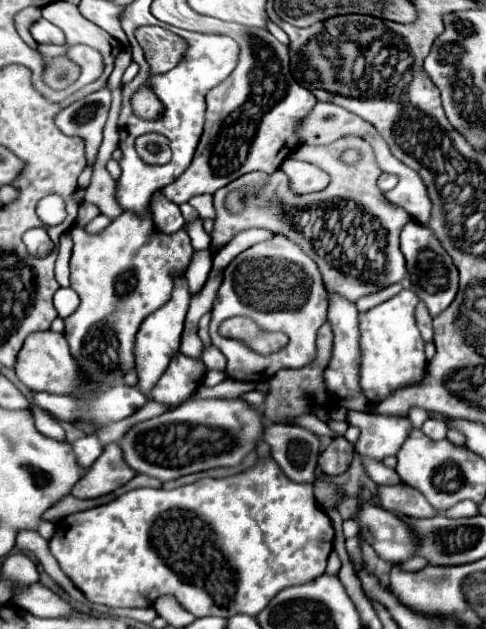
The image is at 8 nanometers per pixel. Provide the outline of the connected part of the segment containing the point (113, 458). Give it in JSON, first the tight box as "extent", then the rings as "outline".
{"extent":[72,443,136,499],"outline":[[[116,443],[106,445],[104,453],[84,473],[82,481],[78,481],[78,485],[72,487],[72,495],[78,499],[94,499],[122,487],[136,473],[120,465],[120,459],[122,453],[118,453],[118,445]]]}

